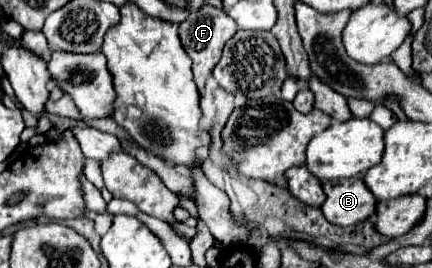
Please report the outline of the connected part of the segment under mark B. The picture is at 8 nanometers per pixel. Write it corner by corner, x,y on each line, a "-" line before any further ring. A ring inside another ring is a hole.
360,177
324,181
322,187
326,193
322,213
334,225
356,225
366,221
376,211
376,197

